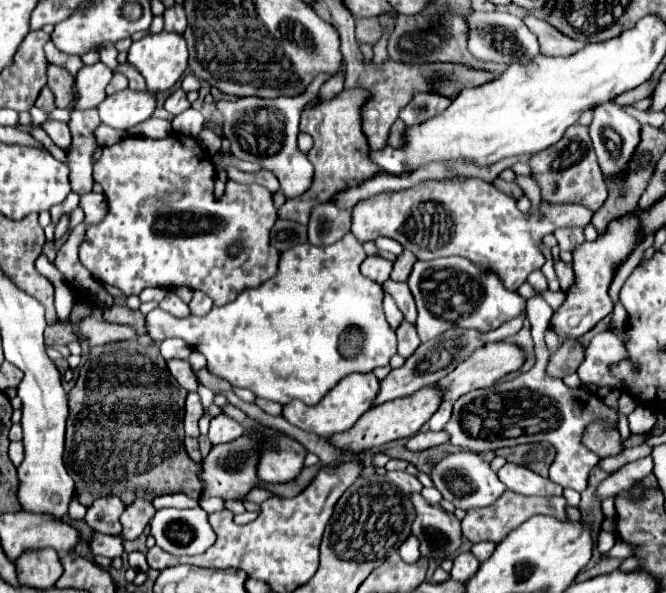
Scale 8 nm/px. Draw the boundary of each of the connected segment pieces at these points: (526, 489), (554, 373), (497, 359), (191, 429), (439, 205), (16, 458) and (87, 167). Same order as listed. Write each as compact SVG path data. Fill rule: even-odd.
M505 463L497 475L499 475L501 483L507 485L509 491L515 491L521 495L541 495L541 497L563 495L563 489L559 485L551 483L549 479L545 479L525 467L513 465L513 463Z
M565 339L563 345L557 349L557 353L551 355L547 373L551 377L565 377L569 373L575 373L577 367L585 359L585 345L579 339Z
M499 341L499 343L489 343L485 345L483 349L475 351L469 359L465 359L463 363L459 363L449 375L445 375L439 383L435 383L433 387L443 387L443 401L457 401L461 395L469 393L469 391L475 391L475 389L485 389L485 387L491 387L495 385L503 375L511 373L511 371L517 371L521 369L523 365L523 351L511 343L505 343L505 341Z
M197 393L187 395L187 409L185 409L185 433L191 437L199 437L199 419L203 415L203 405Z
M469 177L463 183L421 181L407 191L379 193L359 201L353 207L351 233L359 243L375 241L377 237L395 239L421 261L447 255L465 257L481 269L493 271L507 289L515 291L529 273L545 263L537 243L557 227L585 227L591 215L593 211L587 211L583 205L547 203L541 203L541 211L523 215L511 197L495 191L491 183Z
M22 441L11 442L8 454L11 462L17 468L24 459L24 446ZM15 449L17 449L17 453L15 453Z
M75 109L71 113L69 129L73 141L67 151L67 167L71 169L71 187L73 193L85 195L93 187L91 167L93 167L93 153L99 147L95 139L95 129L101 125L97 109Z

